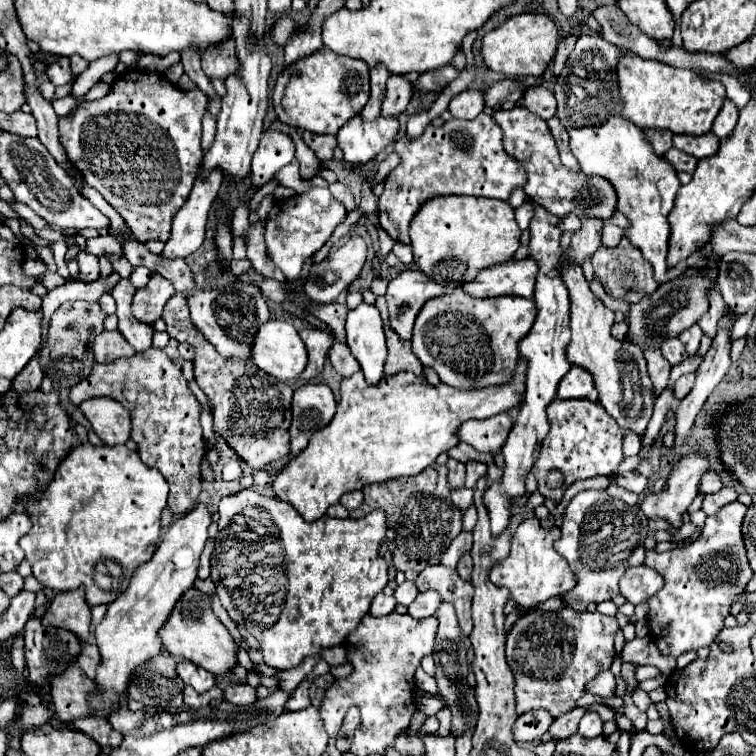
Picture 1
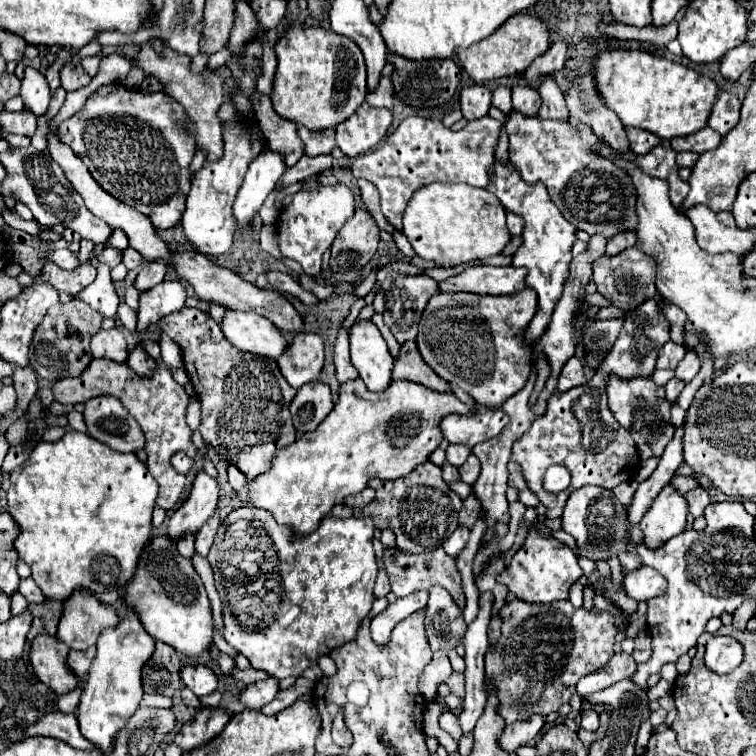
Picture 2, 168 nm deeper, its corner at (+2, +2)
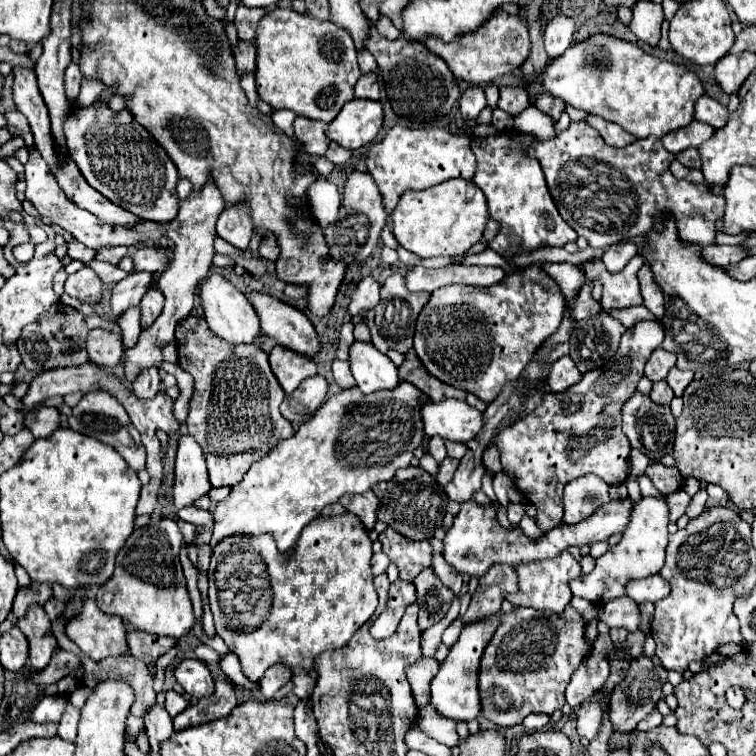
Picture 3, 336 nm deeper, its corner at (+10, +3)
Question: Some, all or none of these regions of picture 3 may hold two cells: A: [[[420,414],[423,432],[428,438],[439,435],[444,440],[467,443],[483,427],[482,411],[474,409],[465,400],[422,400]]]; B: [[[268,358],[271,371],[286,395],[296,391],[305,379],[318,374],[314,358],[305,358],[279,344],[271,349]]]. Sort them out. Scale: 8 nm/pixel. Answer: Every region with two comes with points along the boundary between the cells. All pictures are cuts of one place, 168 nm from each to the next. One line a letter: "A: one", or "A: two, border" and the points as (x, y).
A: one
B: one

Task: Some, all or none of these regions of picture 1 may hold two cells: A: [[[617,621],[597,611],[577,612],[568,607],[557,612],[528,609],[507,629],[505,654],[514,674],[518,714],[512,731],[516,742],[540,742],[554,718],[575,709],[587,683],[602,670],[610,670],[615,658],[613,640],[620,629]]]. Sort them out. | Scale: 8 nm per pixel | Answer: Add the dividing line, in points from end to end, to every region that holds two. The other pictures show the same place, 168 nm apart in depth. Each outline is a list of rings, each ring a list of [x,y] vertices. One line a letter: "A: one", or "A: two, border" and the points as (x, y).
A: two, border (518, 715), (530, 709), (541, 708), (553, 719)

